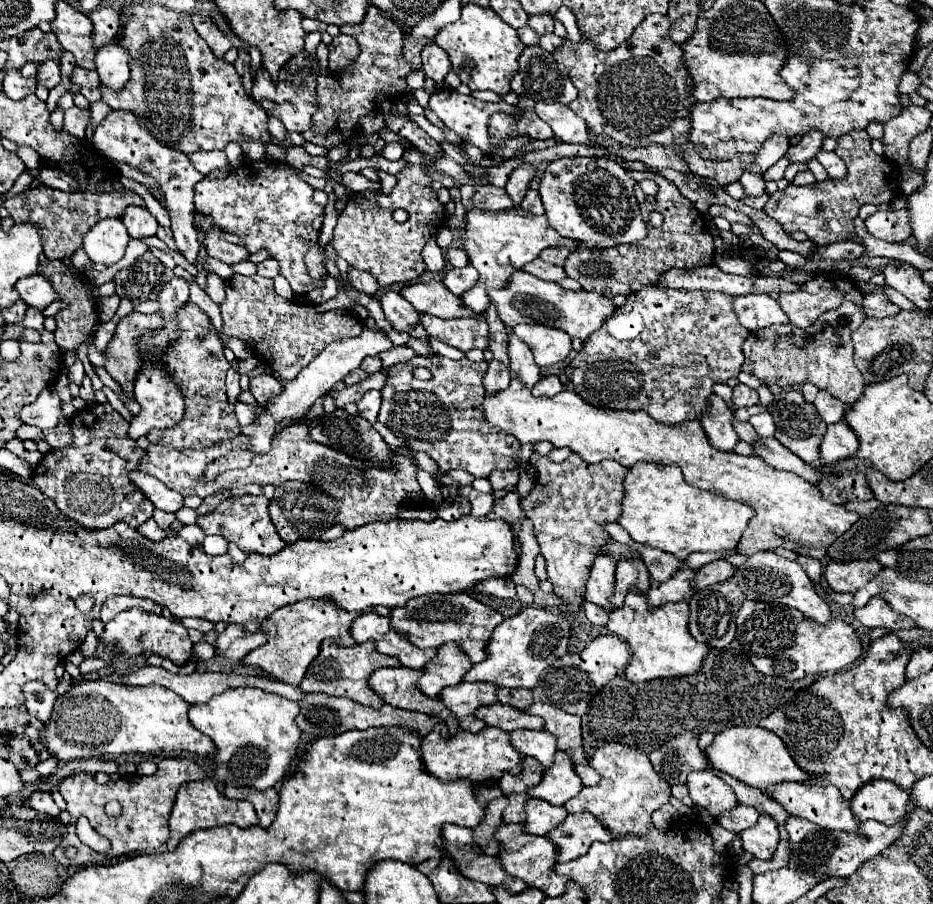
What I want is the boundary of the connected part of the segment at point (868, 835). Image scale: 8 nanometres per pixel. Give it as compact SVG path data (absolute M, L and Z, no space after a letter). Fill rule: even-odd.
M915 800L909 802L907 814L893 826L887 826L877 820L867 820L859 828L857 834L849 832L831 832L825 828L819 828L817 824L811 824L809 820L799 820L797 816L791 816L787 820L787 832L789 832L789 842L791 842L791 860L789 866L801 870L801 872L813 872L813 874L827 874L829 878L837 876L851 876L865 860L871 860L885 848L889 848L899 836L903 834L903 828L907 824L907 818L911 812L915 812Z

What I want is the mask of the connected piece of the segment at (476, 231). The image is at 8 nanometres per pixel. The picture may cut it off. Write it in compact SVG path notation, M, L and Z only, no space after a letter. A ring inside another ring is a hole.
M503 210L503 212L467 212L467 226L465 232L461 234L463 246L467 250L469 262L477 268L479 272L479 282L475 288L467 290L463 294L463 304L471 308L475 314L483 314L489 306L491 300L487 300L487 292L491 288L503 288L507 280L511 280L513 272L521 270L527 262L533 262L539 258L539 254L545 248L557 248L557 246L567 246L571 250L579 248L577 240L563 238L559 236L549 224L545 216L533 216L533 214L523 214L523 212L513 212L513 210Z

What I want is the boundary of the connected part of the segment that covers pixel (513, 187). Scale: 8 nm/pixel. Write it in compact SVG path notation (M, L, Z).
M515 168L509 176L509 182L505 186L509 198L513 200L513 206L519 206L523 202L523 196L527 194L529 182L535 178L535 168Z

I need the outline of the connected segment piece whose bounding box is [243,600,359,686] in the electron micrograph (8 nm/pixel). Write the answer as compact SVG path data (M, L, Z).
M303 600L303 602L289 604L287 608L279 608L279 612L275 612L275 616L271 616L261 626L261 630L269 634L267 644L249 652L243 658L243 664L259 666L267 674L275 676L277 680L283 680L291 686L299 686L307 672L307 666L317 656L321 642L325 638L343 640L345 646L355 644L355 640L351 638L351 624L357 620L357 616L359 612L347 612L343 608L337 608L333 600Z

